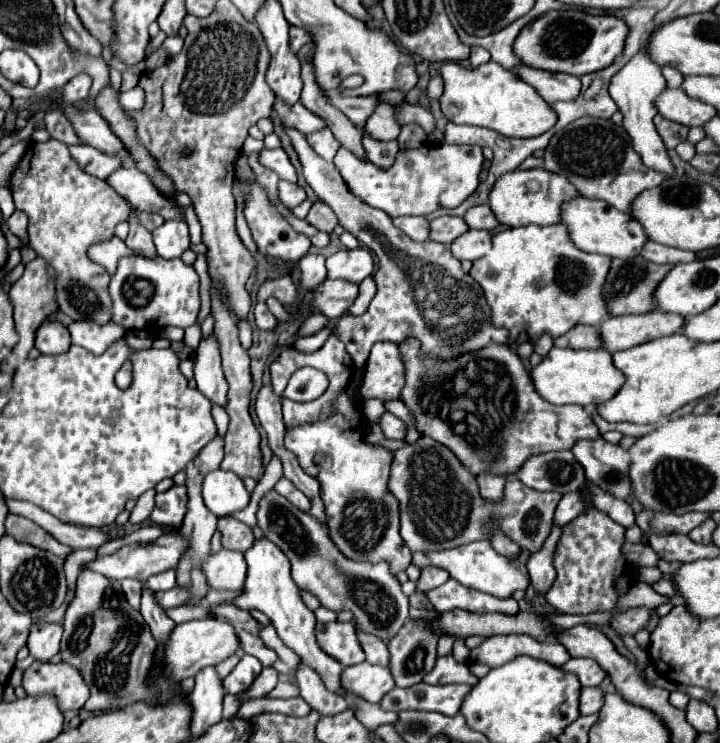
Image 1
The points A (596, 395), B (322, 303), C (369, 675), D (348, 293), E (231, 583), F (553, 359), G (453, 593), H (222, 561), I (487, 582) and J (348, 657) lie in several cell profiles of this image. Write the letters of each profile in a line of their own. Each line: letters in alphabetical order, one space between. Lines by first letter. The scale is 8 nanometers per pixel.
A F
B D
C
E H
G
I
J

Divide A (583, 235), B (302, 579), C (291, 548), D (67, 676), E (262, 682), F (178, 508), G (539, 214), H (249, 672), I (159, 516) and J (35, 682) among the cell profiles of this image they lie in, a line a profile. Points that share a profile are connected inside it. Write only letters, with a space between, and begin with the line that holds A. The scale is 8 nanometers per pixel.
A
B C
D J
E
F I
G
H

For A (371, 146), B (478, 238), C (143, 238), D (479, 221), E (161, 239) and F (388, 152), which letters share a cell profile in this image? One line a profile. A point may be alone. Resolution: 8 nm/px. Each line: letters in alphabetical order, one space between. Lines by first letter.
A F
B
C
D
E

